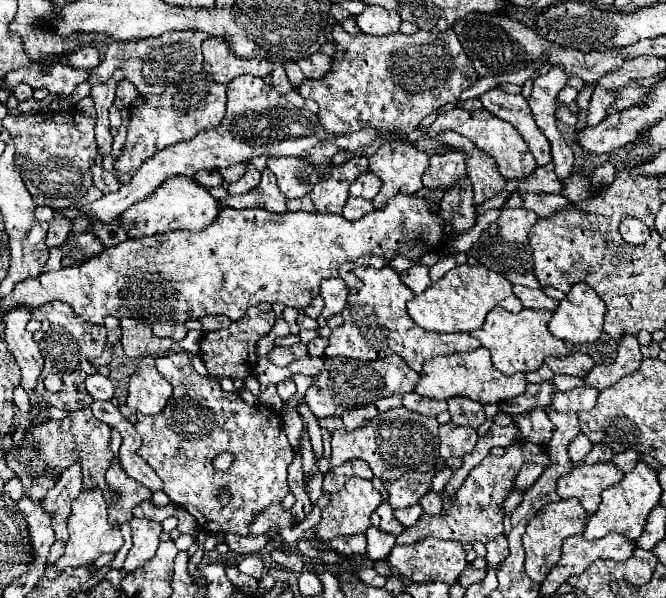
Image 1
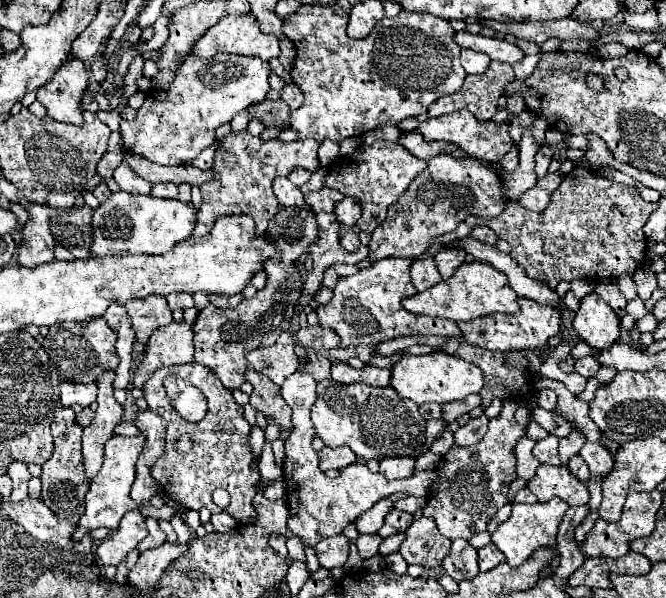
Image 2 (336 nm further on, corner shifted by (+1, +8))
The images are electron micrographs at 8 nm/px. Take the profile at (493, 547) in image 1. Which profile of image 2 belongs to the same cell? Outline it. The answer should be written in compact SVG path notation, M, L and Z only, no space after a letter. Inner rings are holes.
M495 544L479 548L479 570L481 572L487 572L501 562L505 562L505 558L503 558L503 552Z

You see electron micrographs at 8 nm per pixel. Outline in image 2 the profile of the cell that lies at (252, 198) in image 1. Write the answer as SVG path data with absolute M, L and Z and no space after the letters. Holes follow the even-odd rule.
M247 130L231 132L225 138L219 140L219 148L213 158L211 172L215 178L201 188L203 204L197 212L197 224L193 230L193 236L205 236L215 220L219 216L231 216L231 214L247 214L255 220L255 230L259 236L265 234L267 222L283 208L275 194L273 194L273 180L277 176L289 176L295 168L305 168L307 172L317 172L319 160L317 160L317 148L319 144L313 138L297 140L297 142L283 142L283 140L263 140L261 136L253 136Z

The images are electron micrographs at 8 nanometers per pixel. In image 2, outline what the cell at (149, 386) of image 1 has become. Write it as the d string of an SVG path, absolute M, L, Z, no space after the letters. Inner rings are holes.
M171 322L153 332L145 346L145 358L135 372L135 386L141 388L157 368L187 364L193 354L193 326L189 322Z

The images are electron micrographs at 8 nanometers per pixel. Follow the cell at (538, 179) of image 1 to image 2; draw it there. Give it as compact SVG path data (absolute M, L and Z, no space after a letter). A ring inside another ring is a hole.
M543 144L543 146L539 148L537 156L535 156L535 172L537 172L539 178L543 178L543 176L547 174L547 168L549 168L551 158L553 158L553 148L547 146L547 144Z

